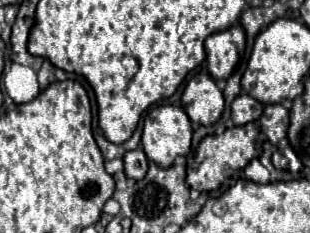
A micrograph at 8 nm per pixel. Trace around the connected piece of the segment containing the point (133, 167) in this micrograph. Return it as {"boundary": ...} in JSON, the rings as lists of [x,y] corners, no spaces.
{"boundary":[[[133,149],[127,151],[123,155],[123,163],[125,163],[125,175],[133,181],[139,181],[145,177],[147,173],[147,157],[143,153],[143,149]]]}

